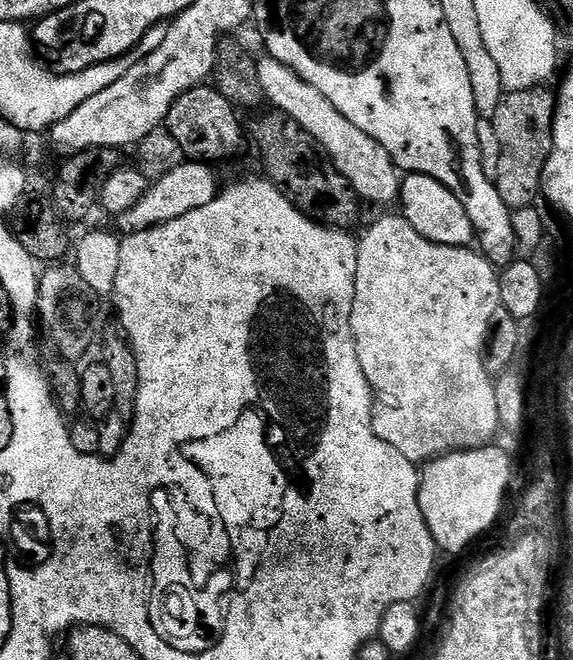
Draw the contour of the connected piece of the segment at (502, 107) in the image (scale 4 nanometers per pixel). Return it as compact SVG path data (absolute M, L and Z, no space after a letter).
M541 86L508 92L498 106L498 114L491 120L494 134L498 134L500 157L498 158L498 178L494 181L502 202L513 210L528 210L542 192L544 167L552 153L552 127L556 117L555 91Z

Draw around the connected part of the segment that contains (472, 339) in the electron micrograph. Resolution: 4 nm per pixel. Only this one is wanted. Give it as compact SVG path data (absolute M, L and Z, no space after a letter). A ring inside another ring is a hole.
M402 214L395 215L374 221L356 246L358 274L350 322L362 374L372 387L374 434L413 462L491 445L501 426L496 386L484 365L484 343L490 318L502 307L500 272L479 251L430 242Z

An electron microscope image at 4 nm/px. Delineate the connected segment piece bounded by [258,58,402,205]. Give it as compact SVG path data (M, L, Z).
M271 58L259 61L258 82L262 82L265 101L275 111L285 112L290 118L294 118L294 122L298 122L298 126L302 126L306 134L316 139L324 153L332 160L333 166L343 174L346 182L350 182L361 201L392 205L399 201L402 173L390 158L390 154L386 154L386 150L382 150L382 146L374 142L374 138L370 138L370 134L362 134L362 130L358 130L358 126L354 126L350 118L338 114L338 110L334 110L334 102L330 102L326 94L314 90L310 82L282 66L282 62Z

